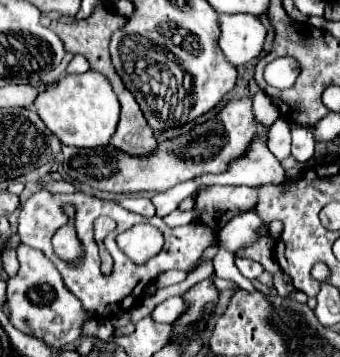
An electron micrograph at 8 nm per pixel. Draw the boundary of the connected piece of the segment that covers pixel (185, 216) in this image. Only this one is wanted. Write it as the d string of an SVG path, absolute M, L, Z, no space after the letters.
M194 209L192 210L173 210L171 214L167 214L167 216L163 216L163 222L167 224L167 226L171 226L171 228L175 228L175 226L181 226L181 224L189 224L191 220L195 220L198 212Z

